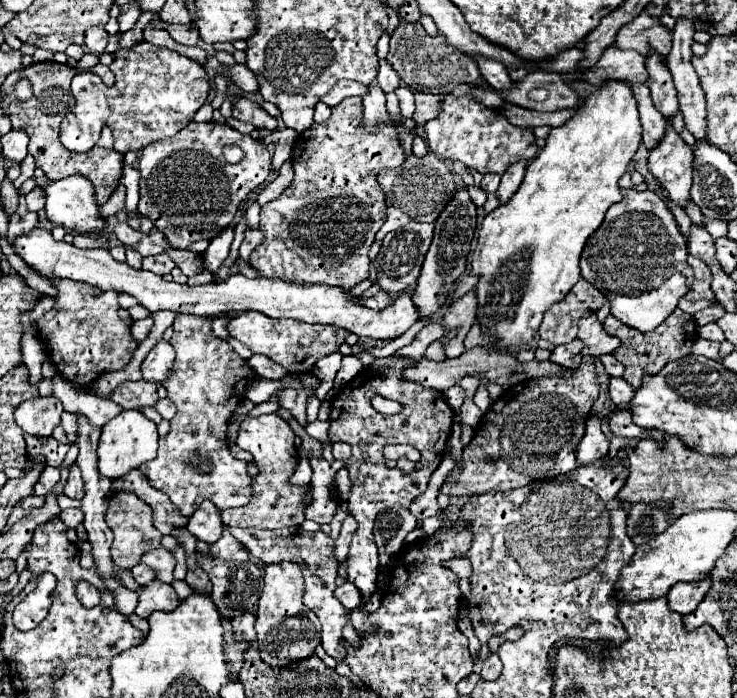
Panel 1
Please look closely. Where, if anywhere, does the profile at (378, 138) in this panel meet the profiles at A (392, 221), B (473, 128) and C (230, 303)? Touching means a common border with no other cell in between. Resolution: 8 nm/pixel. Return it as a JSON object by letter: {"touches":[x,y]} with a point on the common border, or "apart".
{"A":{"touches":[384,194]},"B":"apart","C":{"touches":[305,283]}}

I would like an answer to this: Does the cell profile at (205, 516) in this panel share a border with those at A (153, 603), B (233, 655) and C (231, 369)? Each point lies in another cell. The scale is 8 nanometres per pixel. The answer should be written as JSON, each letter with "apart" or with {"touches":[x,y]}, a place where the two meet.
{"A":"apart","B":"apart","C":{"touches":[200,504]}}

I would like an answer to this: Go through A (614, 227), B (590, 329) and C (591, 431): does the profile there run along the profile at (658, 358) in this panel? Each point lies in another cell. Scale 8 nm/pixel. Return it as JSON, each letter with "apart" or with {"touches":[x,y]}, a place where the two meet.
{"A":{"touches":[637,328]},"B":{"touches":[614,336]},"C":"apart"}

